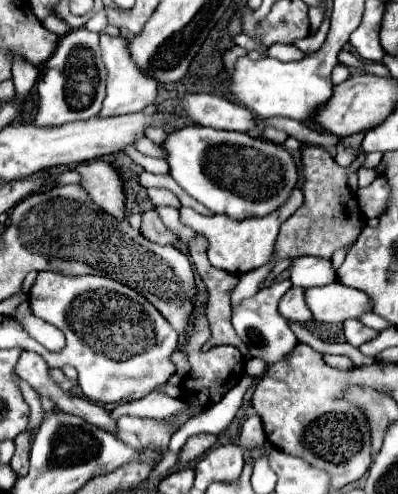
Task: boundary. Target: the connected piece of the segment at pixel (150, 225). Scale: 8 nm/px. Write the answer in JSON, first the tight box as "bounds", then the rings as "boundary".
{"bounds":[141,212,179,244],"boundary":[[[145,212],[143,214],[141,234],[147,236],[151,242],[157,242],[157,244],[175,244],[179,240],[179,236],[175,232],[165,228],[165,224],[161,222],[157,212]]]}

